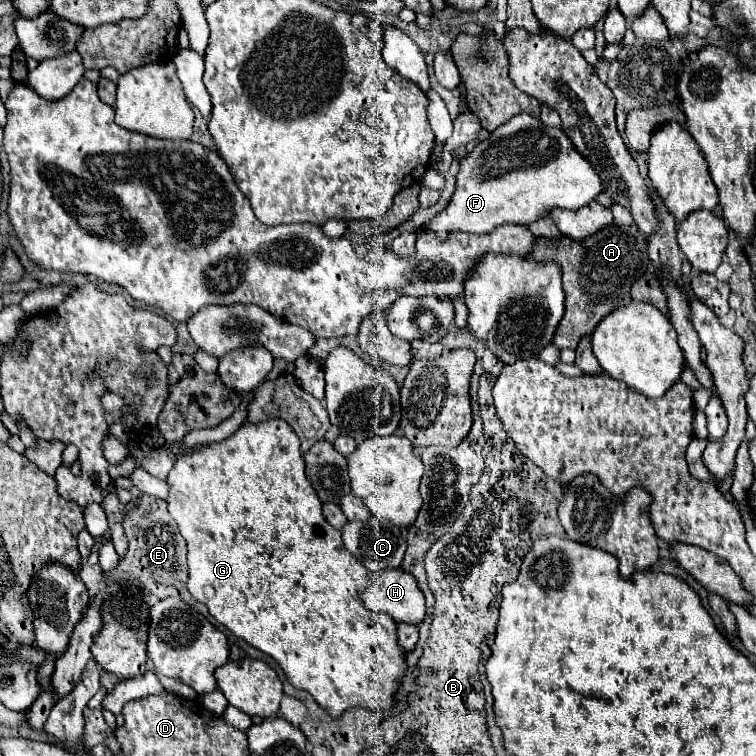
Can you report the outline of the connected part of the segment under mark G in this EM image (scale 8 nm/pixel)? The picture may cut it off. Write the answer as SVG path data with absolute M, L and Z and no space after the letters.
M269 418L269 420L259 422L259 424L245 422L237 428L235 434L231 434L223 442L209 442L209 444L203 444L189 454L179 454L175 464L173 464L173 470L167 476L167 484L169 484L167 508L169 508L169 514L173 516L173 520L177 522L181 536L187 540L187 550L189 550L187 552L187 566L189 566L187 588L197 602L201 602L209 608L211 616L217 622L227 626L235 636L243 638L253 648L271 656L283 668L283 672L287 674L287 680L295 688L303 688L303 690L311 692L313 698L331 716L339 716L343 710L347 710L351 706L363 706L363 708L369 708L369 710L387 710L387 708L393 706L393 694L397 690L397 680L407 670L403 654L401 654L399 644L397 644L397 634L395 634L397 624L387 614L367 610L367 606L363 606L363 602L359 598L359 592L367 588L367 582L375 574L369 574L353 558L353 554L343 544L341 532L325 522L323 512L321 512L321 500L317 498L313 486L309 484L309 480L305 476L305 462L303 462L303 454L299 450L299 438L285 420Z

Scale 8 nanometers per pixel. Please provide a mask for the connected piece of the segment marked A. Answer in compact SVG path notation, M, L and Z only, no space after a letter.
M607 226L599 234L575 242L563 238L559 242L537 240L531 254L537 262L555 262L563 272L563 292L565 292L565 314L555 330L553 344L561 348L577 348L583 334L591 334L593 328L615 308L631 300L629 290L649 266L647 240L635 226Z

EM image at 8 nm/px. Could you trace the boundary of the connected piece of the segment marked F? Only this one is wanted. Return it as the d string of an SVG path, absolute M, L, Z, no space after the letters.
M519 114L507 124L499 126L495 132L491 132L461 160L453 198L449 200L447 208L431 218L423 228L431 230L437 238L447 238L451 232L489 234L503 224L531 224L547 216L553 208L577 210L595 200L599 192L601 178L593 170L593 166L575 150L575 146L561 128L551 128L535 116Z

